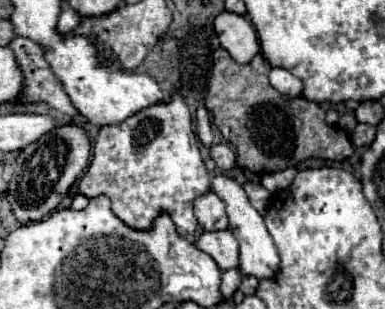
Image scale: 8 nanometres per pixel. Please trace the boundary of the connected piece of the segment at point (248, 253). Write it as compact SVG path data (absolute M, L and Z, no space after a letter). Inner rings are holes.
M217 175L211 183L211 189L225 201L227 205L227 217L229 217L229 229L233 231L233 235L237 237L239 241L239 247L241 247L241 257L239 257L239 269L245 273L245 275L253 275L257 279L273 279L277 273L279 273L279 255L277 255L277 247L265 227L265 221L263 217L251 207L243 187L225 177L225 175Z

